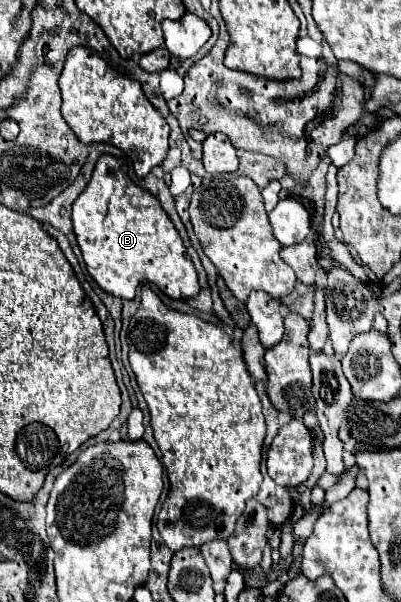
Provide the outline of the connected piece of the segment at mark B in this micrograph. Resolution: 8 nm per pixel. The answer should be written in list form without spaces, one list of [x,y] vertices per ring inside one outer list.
[[[103,154],[97,160],[87,188],[79,194],[79,198],[73,204],[71,220],[73,220],[73,232],[77,238],[77,246],[83,254],[87,272],[91,274],[91,278],[97,282],[101,290],[125,300],[133,300],[137,284],[141,280],[147,280],[157,284],[159,290],[173,300],[187,300],[197,296],[199,292],[197,272],[191,258],[185,252],[181,236],[177,234],[167,212],[161,208],[159,200],[129,180],[127,164],[123,158]]]

